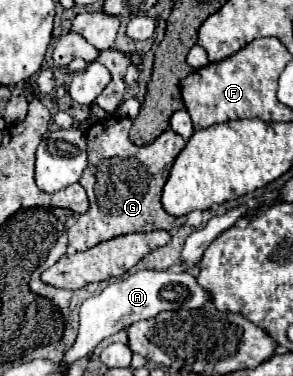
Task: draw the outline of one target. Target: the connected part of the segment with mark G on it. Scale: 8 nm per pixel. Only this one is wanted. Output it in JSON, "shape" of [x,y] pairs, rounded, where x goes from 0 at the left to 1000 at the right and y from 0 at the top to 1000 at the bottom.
{"shape":[[[382,309],[321,324],[294,346],[300,441],[273,489],[300,511],[307,553],[232,606],[232,649],[266,670],[444,617],[580,617],[601,601],[601,580],[553,553],[546,527],[580,447],[635,383],[614,356],[567,346],[519,383],[464,388],[437,372],[437,346],[451,332],[451,319],[430,309]]]}

